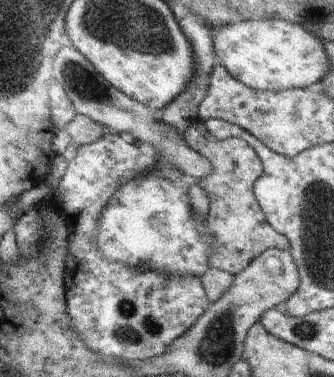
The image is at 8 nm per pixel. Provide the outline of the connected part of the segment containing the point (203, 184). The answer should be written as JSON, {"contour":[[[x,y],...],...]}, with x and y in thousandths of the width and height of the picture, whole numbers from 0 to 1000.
{"contour":[[[605,318],[575,329],[545,358],[545,369],[638,438],[629,464],[581,480],[566,493],[575,546],[596,568],[611,576],[620,570],[620,594],[644,618],[635,629],[632,708],[701,732],[802,658],[862,668],[868,660],[862,634],[808,602],[757,509],[757,485],[787,462],[784,430],[760,395],[710,363],[650,366],[617,342]]]}

